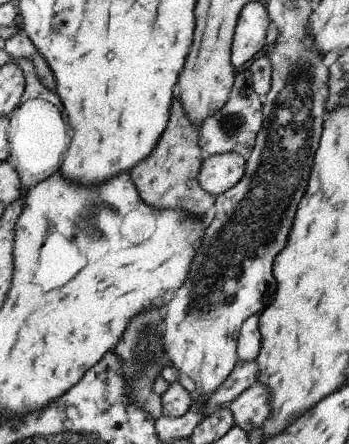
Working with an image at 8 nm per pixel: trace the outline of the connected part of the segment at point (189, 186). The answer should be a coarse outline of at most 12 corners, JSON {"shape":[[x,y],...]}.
{"shape":[[174,96],[166,128],[129,170],[144,204],[209,219],[198,129]]}

